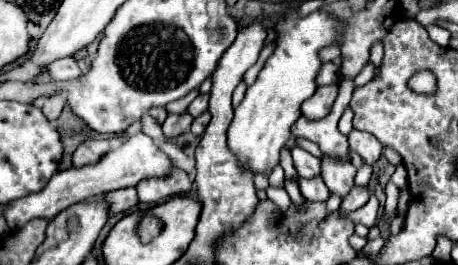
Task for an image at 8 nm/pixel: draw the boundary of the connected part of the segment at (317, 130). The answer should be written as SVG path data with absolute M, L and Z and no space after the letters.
M344 80L340 84L340 92L338 92L338 98L336 98L330 114L326 118L322 118L322 120L300 118L292 126L292 134L316 142L324 154L344 162L348 158L346 154L350 154L350 148L348 148L348 138L344 134L340 134L340 130L338 130L338 120L340 120L340 116L344 114L344 110L350 104L352 90L354 90L354 82Z

